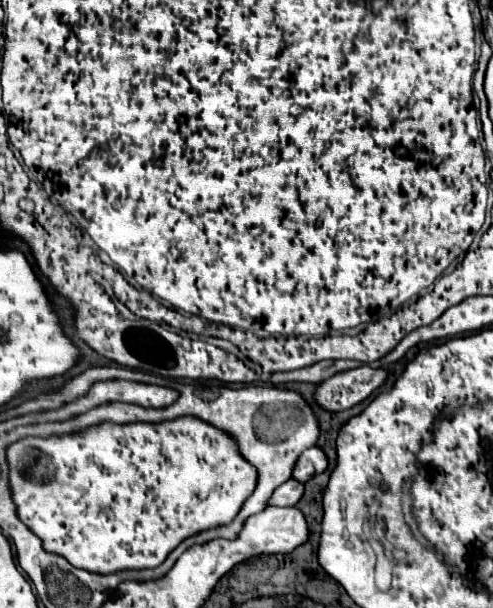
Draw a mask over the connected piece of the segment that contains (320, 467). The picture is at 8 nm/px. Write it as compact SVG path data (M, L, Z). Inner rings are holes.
M313 446L313 448L305 450L305 452L299 456L299 460L297 460L297 464L295 464L295 470L293 470L293 478L299 480L299 482L307 482L307 480L311 480L313 476L325 472L327 466L329 466L329 460L327 460L325 452L323 452L321 448Z

